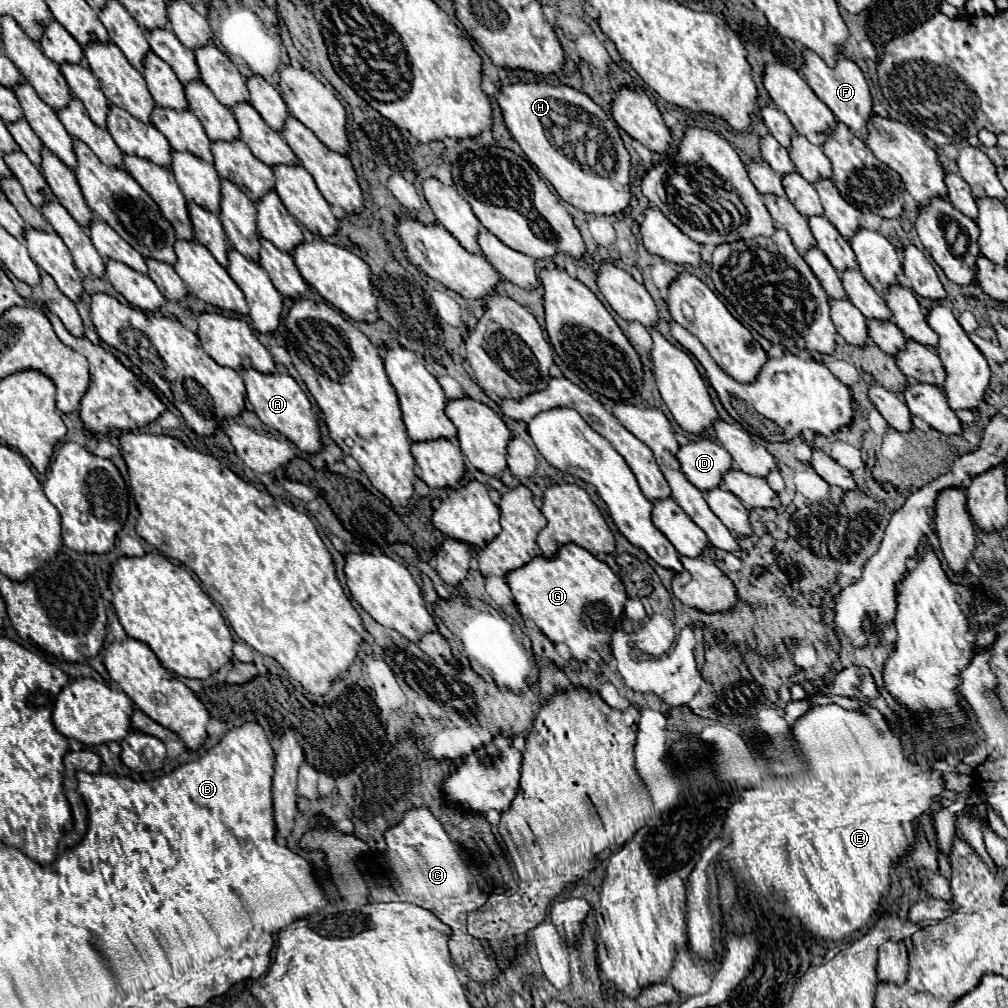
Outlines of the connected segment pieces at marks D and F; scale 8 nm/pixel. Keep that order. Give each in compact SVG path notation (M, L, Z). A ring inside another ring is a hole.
M698 439L680 447L676 457L686 479L700 491L720 487L722 477L732 469L732 457L728 451L710 439Z
M804 49L804 65L802 65L802 77L812 87L812 91L830 107L830 111L836 115L838 121L846 123L854 133L860 133L862 137L868 135L866 123L874 115L874 101L870 95L870 87L860 71L860 67L846 57L838 59L838 65L830 69L814 51Z

